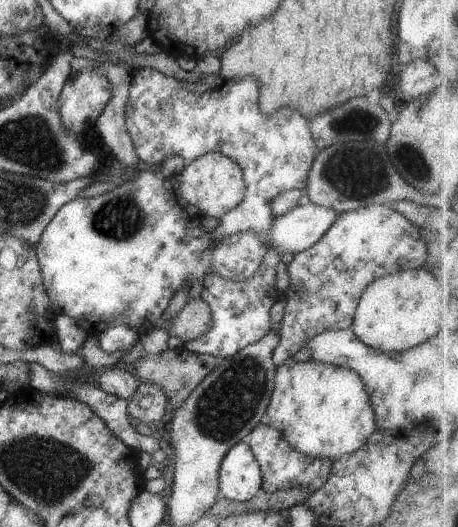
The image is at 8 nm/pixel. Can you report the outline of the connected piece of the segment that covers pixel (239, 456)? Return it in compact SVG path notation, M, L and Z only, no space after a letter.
M240 441L222 459L219 470L219 497L247 501L259 493L263 476L249 444Z

